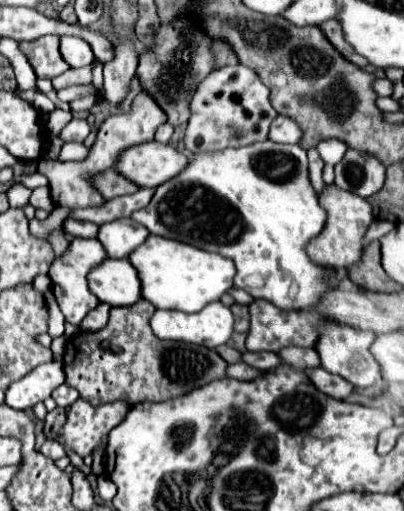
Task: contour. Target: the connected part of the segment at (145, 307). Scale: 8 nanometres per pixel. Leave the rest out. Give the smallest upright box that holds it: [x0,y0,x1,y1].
[63,299,227,407]

